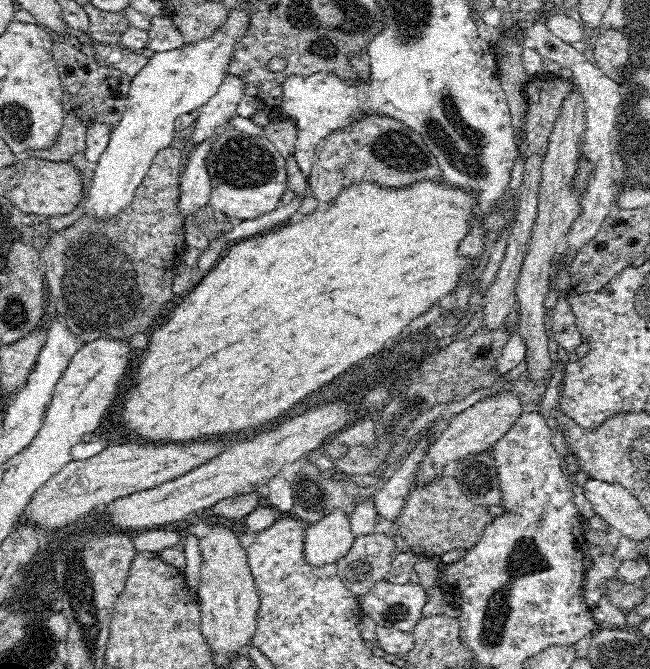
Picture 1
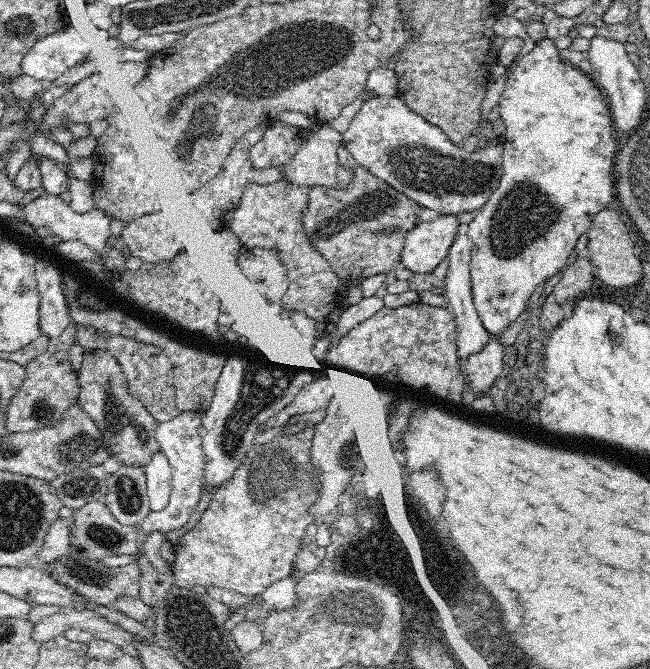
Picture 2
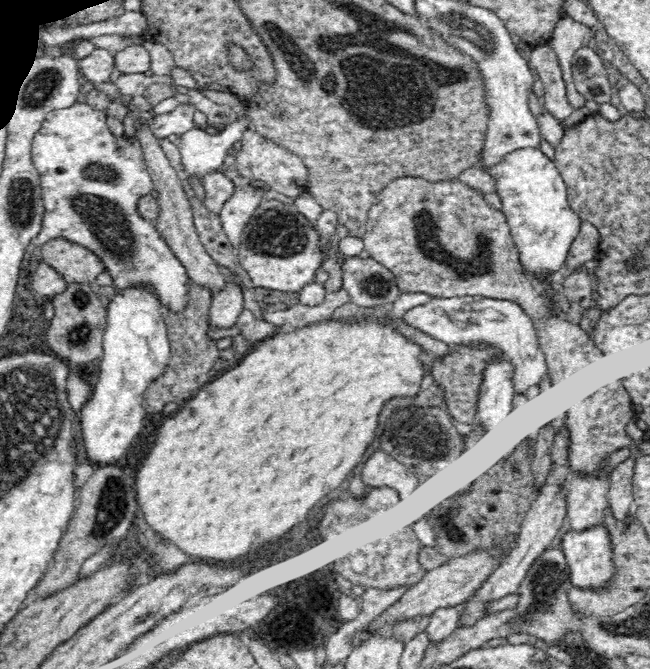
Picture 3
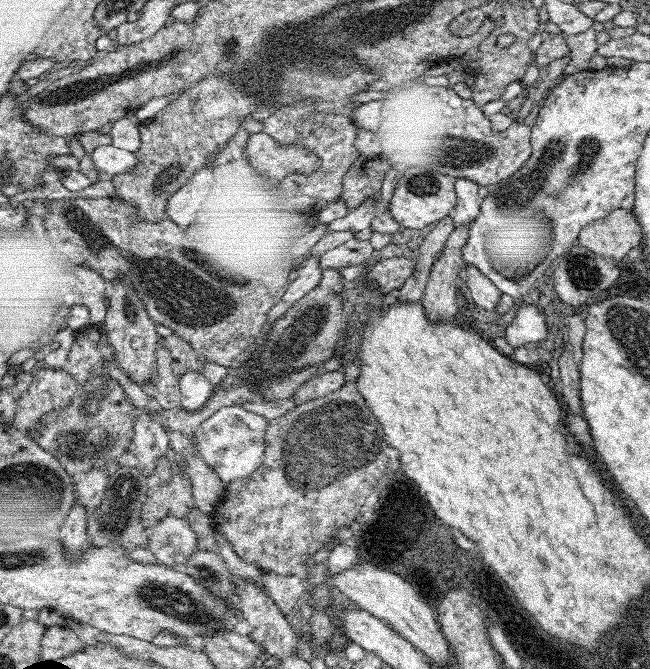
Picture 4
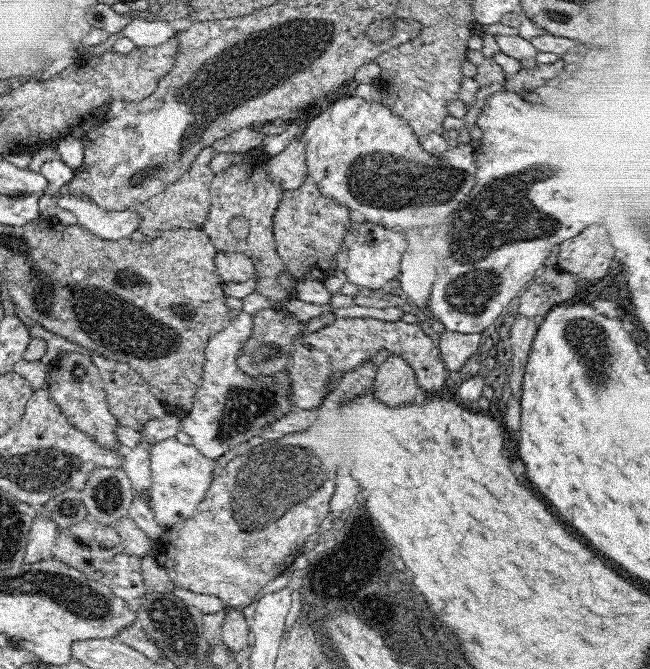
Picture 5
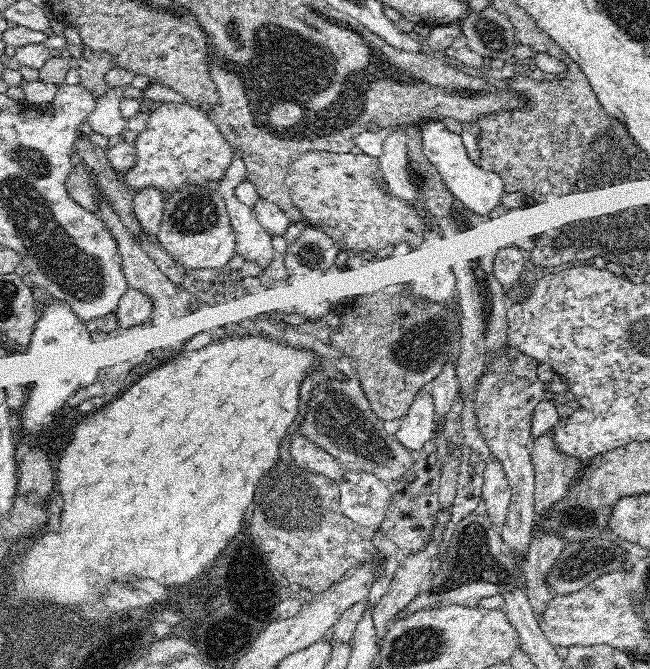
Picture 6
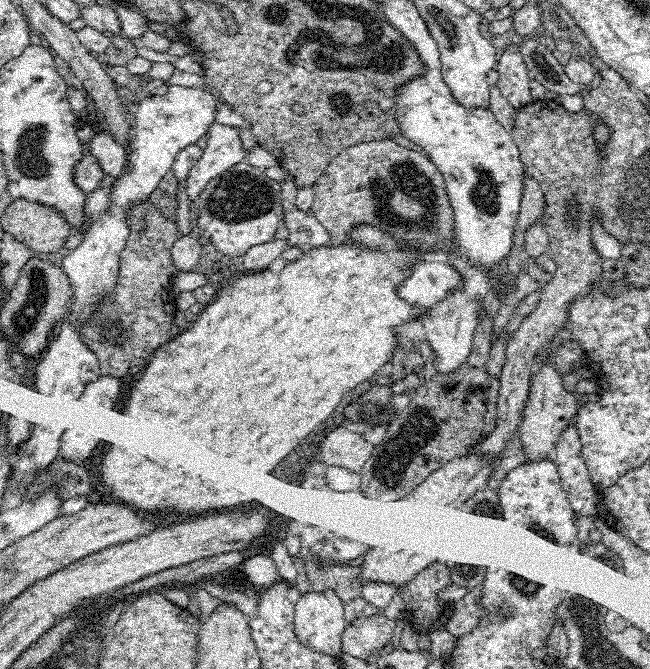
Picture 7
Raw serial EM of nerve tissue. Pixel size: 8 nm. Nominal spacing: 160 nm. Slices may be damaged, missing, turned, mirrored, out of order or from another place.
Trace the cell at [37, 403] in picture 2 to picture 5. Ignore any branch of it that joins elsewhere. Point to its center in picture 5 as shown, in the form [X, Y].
[0, 402]

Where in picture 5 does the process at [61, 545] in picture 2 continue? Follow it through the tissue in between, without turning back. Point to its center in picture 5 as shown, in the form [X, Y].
[43, 534]

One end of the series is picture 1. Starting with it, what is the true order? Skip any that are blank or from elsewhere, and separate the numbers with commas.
1, 7, 3, 6, 4, 5, 2

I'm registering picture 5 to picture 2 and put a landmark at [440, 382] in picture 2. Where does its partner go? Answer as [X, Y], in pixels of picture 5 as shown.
[428, 387]

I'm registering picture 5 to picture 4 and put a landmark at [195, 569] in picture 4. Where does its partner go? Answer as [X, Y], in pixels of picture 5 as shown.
[144, 590]

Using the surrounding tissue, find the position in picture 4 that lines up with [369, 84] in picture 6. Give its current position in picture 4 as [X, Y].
[215, 56]

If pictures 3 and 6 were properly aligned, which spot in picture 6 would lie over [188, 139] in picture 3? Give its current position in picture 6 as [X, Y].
[97, 118]

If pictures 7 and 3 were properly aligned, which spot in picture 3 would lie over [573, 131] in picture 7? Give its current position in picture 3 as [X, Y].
[618, 155]

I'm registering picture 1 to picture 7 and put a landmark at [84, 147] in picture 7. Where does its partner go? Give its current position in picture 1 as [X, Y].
[78, 121]

